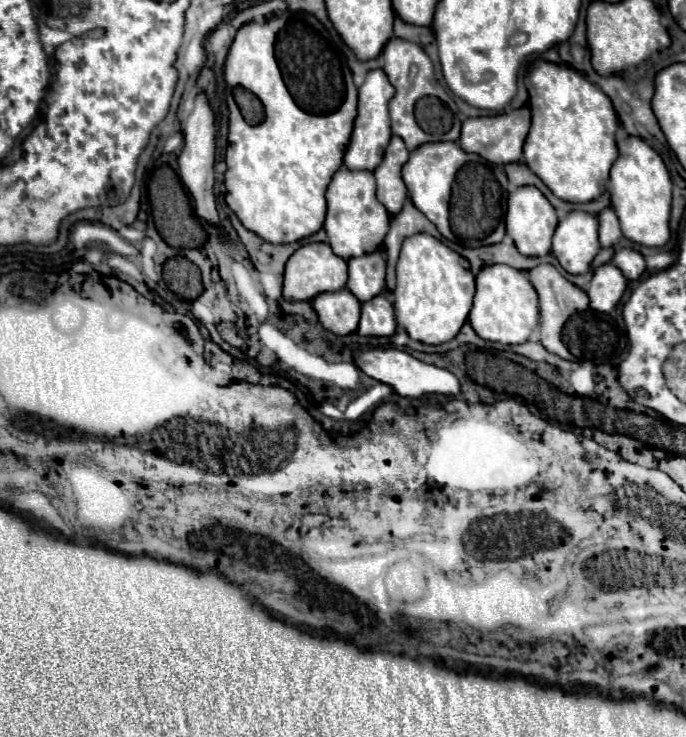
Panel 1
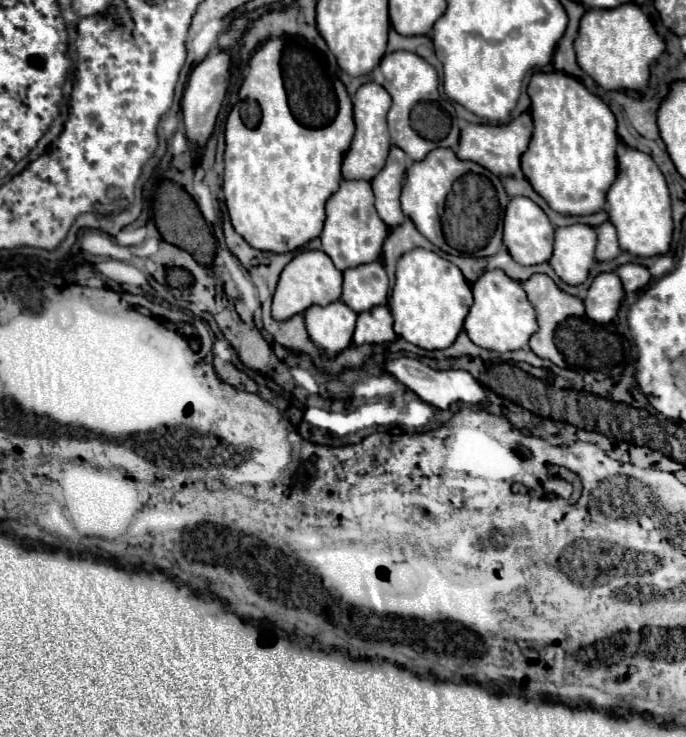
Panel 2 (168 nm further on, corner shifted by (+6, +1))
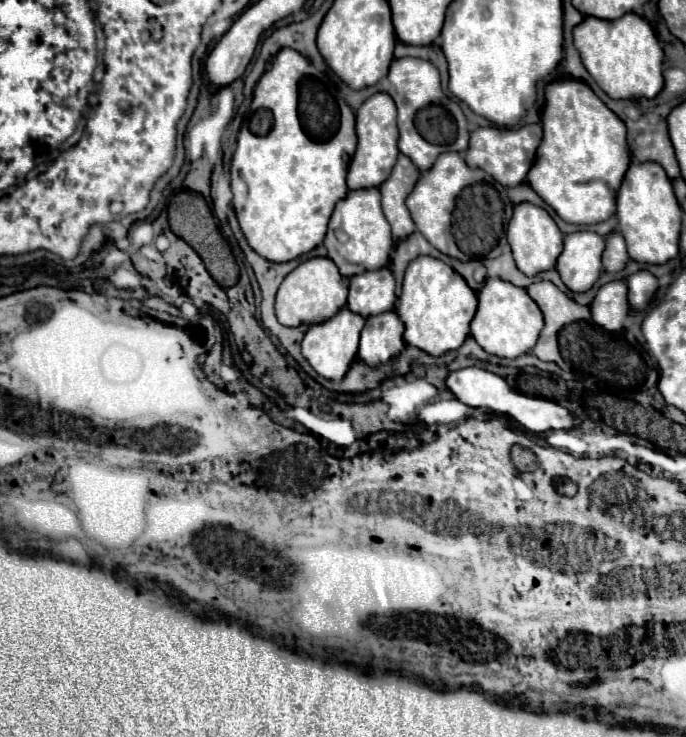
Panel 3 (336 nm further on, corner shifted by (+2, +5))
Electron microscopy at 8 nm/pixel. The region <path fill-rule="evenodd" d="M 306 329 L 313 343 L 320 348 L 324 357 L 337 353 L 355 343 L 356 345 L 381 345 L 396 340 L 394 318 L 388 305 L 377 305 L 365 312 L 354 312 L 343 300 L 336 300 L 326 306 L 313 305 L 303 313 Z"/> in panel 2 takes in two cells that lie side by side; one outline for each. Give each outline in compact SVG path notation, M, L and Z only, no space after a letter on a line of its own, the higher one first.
M336 300L326 306L313 305L305 310L303 316L309 337L324 357L334 357L352 345L358 312L354 312L343 300Z
M377 305L358 313L352 343L356 345L381 345L396 340L394 318L388 305Z

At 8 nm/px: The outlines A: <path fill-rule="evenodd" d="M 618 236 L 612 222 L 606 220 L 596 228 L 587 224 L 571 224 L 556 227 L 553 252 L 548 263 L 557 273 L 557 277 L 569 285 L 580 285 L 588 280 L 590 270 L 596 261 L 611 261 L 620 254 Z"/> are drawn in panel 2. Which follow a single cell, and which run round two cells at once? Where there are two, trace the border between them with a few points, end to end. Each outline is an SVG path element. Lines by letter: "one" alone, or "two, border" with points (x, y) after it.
A: two, border (595, 228), (596, 243), (594, 255), (596, 260)

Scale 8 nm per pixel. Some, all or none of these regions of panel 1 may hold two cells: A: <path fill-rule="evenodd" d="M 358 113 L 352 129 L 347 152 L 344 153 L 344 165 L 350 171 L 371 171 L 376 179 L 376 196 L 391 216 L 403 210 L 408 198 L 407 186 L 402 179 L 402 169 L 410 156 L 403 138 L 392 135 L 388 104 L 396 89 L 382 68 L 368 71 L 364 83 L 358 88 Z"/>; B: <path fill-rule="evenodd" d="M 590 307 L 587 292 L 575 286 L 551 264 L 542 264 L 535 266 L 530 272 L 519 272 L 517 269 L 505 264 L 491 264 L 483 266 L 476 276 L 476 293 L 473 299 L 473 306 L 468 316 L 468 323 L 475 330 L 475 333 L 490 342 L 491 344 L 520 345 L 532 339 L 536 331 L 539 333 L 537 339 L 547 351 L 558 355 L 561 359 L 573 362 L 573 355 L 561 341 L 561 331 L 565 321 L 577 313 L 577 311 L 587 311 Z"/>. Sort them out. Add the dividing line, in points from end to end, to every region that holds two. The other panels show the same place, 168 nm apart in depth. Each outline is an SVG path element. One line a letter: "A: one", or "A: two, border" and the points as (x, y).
A: two, border (392, 135), (385, 147), (381, 160), (371, 171)
B: two, border (526, 272), (526, 277), (534, 288), (538, 301), (536, 331)

